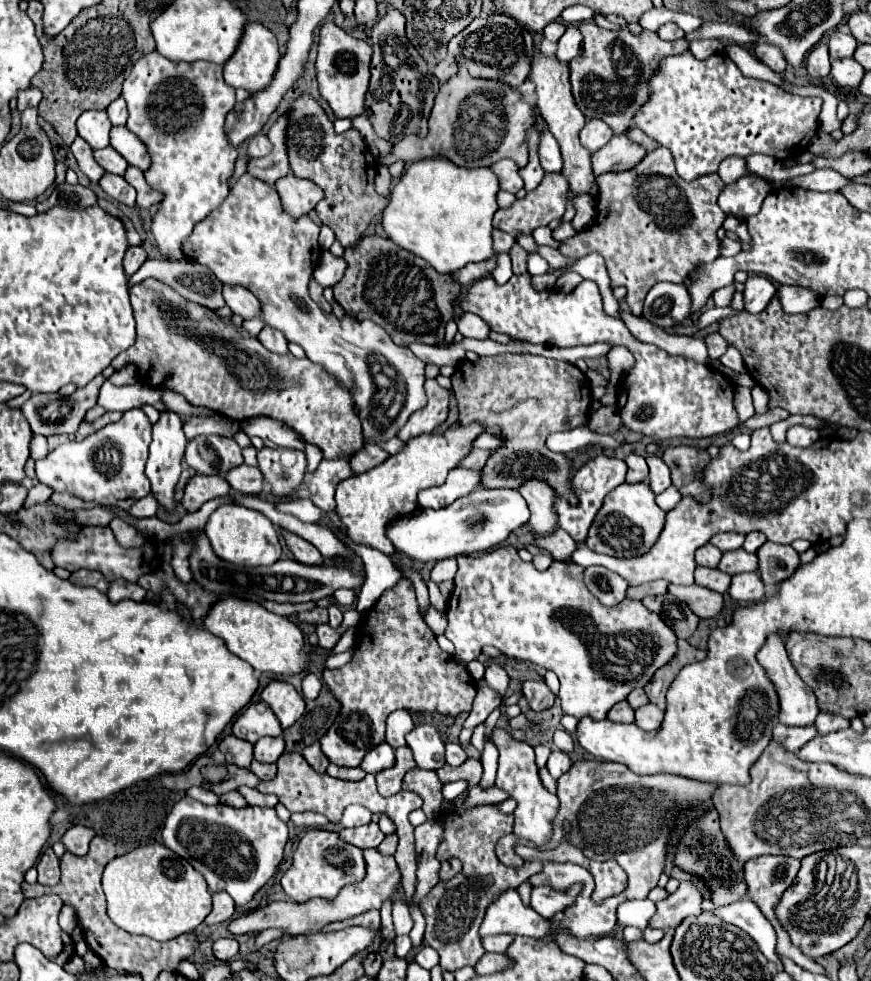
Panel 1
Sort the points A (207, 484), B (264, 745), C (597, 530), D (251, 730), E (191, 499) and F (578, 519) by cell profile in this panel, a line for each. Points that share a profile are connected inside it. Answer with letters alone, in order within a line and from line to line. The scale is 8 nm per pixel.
A E
B
C
D
F

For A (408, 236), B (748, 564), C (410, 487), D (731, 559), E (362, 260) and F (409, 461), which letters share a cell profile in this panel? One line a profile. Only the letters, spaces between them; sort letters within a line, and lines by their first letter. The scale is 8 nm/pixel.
A
B D
C F
E

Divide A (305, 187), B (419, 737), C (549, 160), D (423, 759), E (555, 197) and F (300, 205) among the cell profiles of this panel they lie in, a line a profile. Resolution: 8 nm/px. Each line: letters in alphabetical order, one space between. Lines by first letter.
A F
B D
C
E

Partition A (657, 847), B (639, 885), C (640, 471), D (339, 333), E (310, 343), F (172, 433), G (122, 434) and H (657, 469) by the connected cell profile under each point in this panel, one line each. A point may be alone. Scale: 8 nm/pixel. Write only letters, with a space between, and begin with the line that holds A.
A B
C
D E
F
G
H

